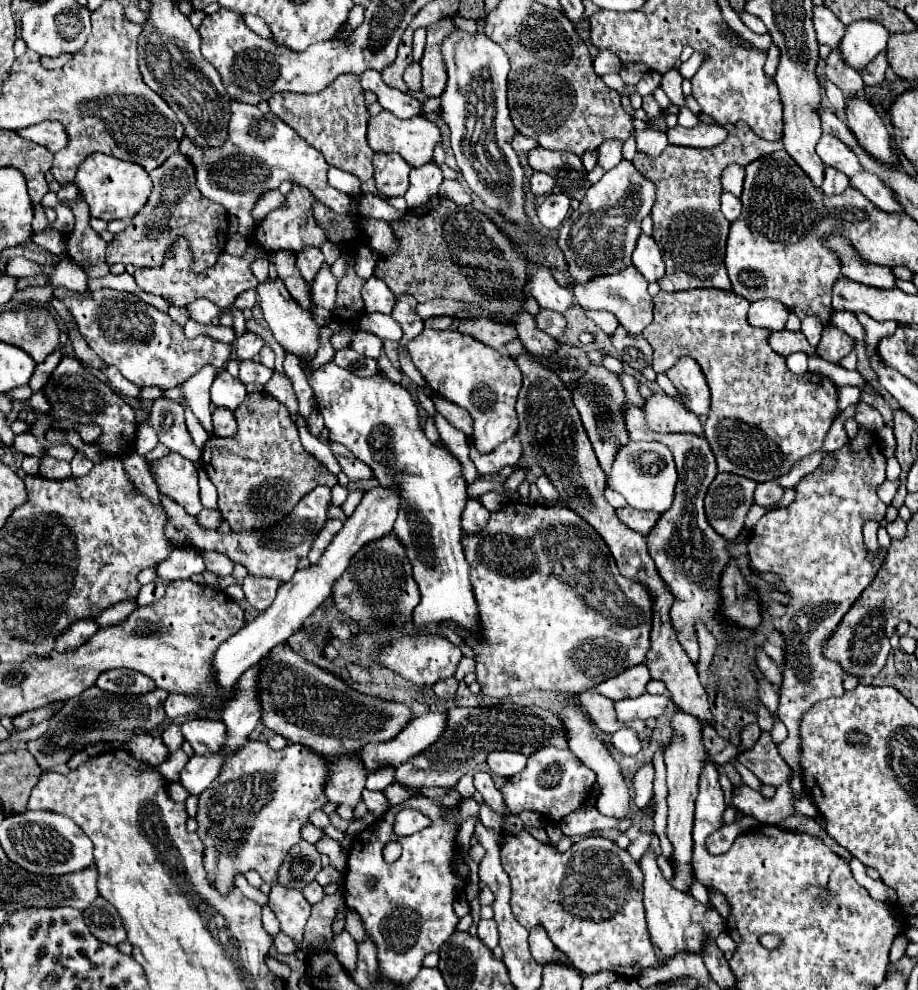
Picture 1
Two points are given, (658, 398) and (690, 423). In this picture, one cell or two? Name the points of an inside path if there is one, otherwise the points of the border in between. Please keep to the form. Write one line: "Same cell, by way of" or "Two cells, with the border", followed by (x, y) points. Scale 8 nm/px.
Same cell, by way of (674, 412)

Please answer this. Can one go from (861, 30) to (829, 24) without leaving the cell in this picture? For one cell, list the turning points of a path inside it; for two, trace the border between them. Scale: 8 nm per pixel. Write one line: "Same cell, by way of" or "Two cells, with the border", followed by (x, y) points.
Two cells, with the border (840, 48), (841, 41), (843, 40), (845, 33), (847, 32), (848, 24)

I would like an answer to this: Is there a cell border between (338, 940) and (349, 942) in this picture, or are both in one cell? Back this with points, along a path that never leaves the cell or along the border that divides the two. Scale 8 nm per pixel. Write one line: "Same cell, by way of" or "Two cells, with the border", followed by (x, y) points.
Same cell, by way of (343, 938)

